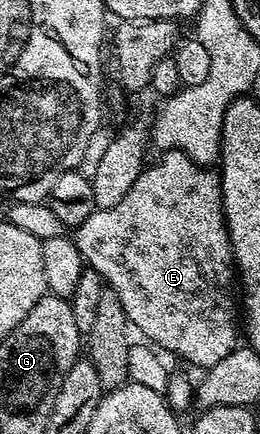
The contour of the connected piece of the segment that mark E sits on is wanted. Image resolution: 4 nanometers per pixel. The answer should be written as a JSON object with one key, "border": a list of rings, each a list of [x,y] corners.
{"border":[[[164,150],[158,155],[159,162],[144,165],[136,182],[129,192],[125,193],[125,198],[113,208],[98,207],[80,226],[74,227],[73,241],[75,247],[81,252],[84,263],[90,269],[97,271],[103,277],[104,283],[117,292],[117,300],[121,300],[121,308],[125,308],[125,316],[132,327],[135,326],[144,334],[148,343],[154,344],[160,351],[168,350],[171,354],[176,354],[179,358],[184,358],[187,362],[192,362],[195,366],[206,368],[219,361],[225,360],[229,352],[237,348],[235,342],[241,338],[241,322],[235,319],[235,306],[237,310],[237,267],[235,264],[235,254],[231,251],[231,237],[227,231],[227,218],[223,214],[223,183],[218,173],[214,174],[214,169],[200,166],[194,162],[185,152],[180,150]]]}

